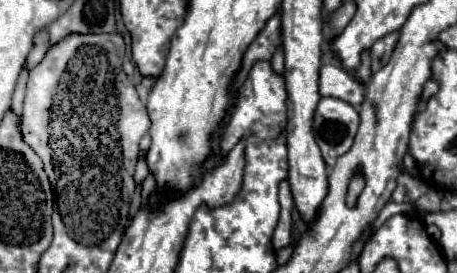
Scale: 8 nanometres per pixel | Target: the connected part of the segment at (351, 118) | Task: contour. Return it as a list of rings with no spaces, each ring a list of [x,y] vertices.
[[[335,98],[319,100],[313,116],[313,134],[323,152],[327,170],[353,146],[357,126],[359,114],[351,104]]]

